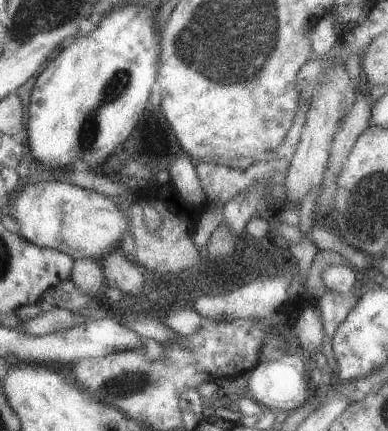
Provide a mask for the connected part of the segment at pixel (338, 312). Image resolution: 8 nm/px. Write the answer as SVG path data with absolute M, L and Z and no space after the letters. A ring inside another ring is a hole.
M326 290L322 297L315 300L316 303L312 305L320 313L324 335L328 337L334 335L334 329L338 327L338 323L342 323L347 317L348 311L354 307L357 298L354 291L334 293Z

